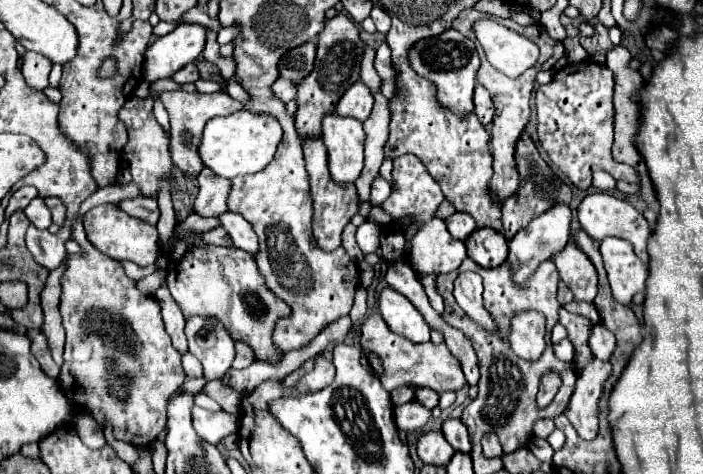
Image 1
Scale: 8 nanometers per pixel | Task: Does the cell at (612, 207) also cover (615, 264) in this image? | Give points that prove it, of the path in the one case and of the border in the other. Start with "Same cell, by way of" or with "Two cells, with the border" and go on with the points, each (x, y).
Two cells, with the border (599, 242), (602, 242), (606, 237), (609, 236), (630, 241), (630, 243), (632, 243), (633, 245), (634, 253), (645, 264), (647, 264)

